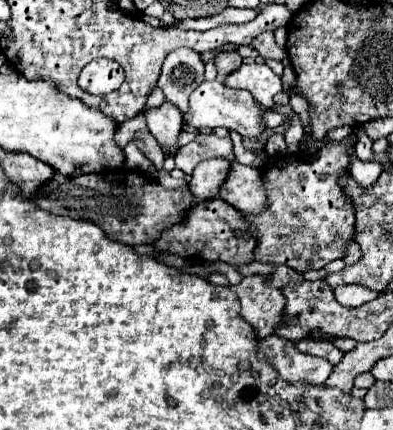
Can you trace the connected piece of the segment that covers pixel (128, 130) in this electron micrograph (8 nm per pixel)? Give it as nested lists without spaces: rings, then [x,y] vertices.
[[[143,110],[139,116],[135,116],[133,120],[121,122],[119,128],[115,130],[113,140],[115,140],[115,144],[117,144],[119,148],[125,148],[131,138],[139,138],[137,132],[141,132],[141,130],[145,130],[145,110]]]

